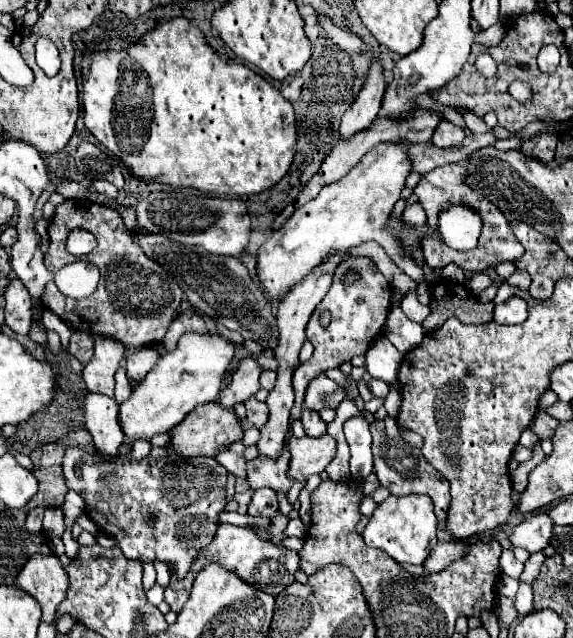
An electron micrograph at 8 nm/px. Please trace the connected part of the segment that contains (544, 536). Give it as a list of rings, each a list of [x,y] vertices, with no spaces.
[[[533,515],[531,519],[519,523],[509,535],[509,539],[515,547],[523,547],[529,553],[535,553],[549,545],[553,537],[553,525],[555,523],[549,515]]]

